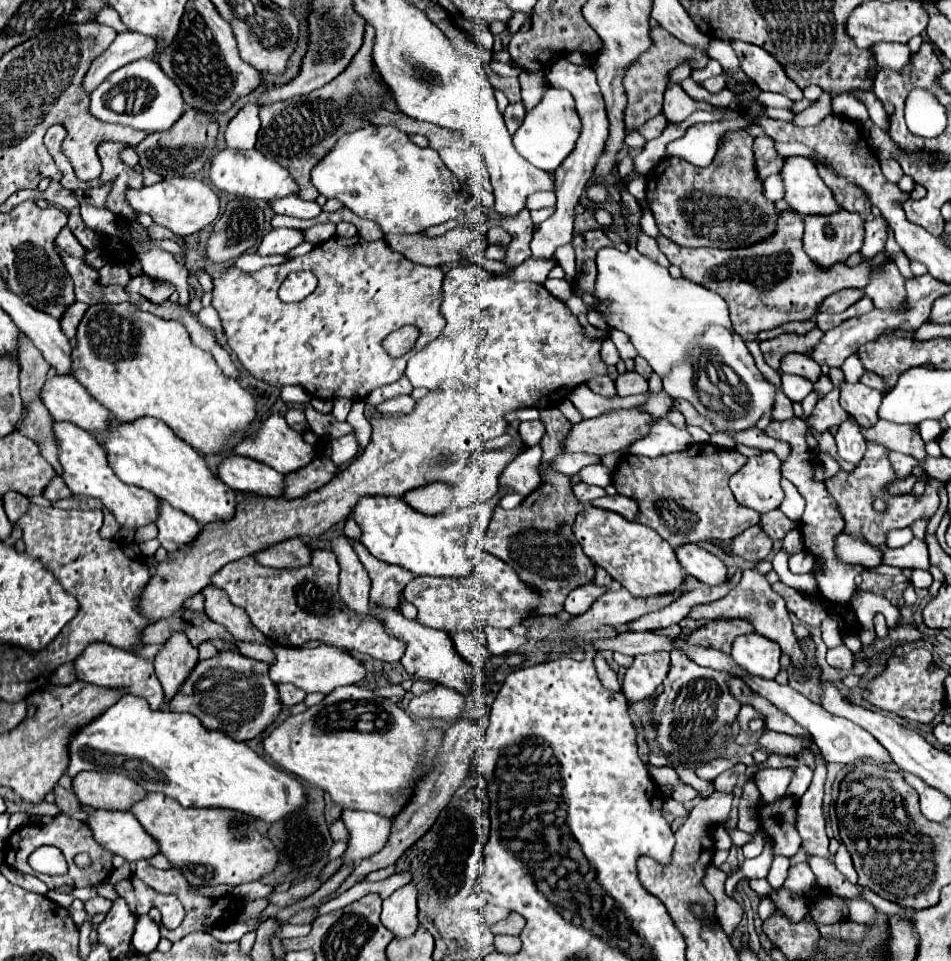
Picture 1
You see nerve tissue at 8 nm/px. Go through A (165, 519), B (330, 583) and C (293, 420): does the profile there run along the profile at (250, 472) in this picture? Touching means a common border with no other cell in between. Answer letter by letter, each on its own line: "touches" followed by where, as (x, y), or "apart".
A: apart
B: apart
C: apart

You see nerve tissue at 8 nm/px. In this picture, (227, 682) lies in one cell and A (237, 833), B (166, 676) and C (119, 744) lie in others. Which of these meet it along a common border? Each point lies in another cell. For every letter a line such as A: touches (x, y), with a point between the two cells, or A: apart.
A: apart
B: touches (181, 683)
C: touches (205, 726)

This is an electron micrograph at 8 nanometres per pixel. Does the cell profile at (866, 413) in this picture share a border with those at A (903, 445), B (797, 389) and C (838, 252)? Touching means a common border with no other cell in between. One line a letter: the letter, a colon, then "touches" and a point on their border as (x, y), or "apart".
A: touches (869, 426)
B: apart
C: apart

